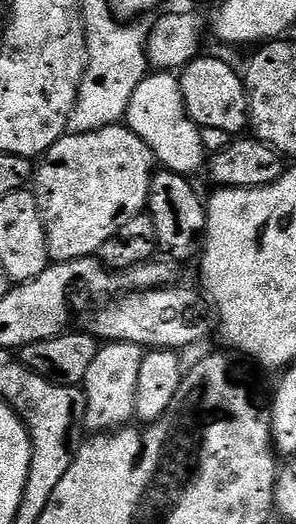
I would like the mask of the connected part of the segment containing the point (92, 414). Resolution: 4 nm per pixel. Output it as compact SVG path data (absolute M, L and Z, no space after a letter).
M104 342L89 373L85 373L81 390L85 401L84 428L91 433L114 433L130 424L135 419L137 401L137 377L141 373L141 361L144 348L132 343Z

